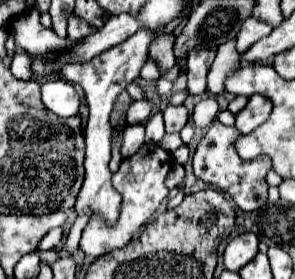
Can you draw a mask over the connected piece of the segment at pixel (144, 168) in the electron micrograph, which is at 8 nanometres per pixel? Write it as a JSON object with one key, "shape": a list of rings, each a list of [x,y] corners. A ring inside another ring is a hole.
{"shape":[[[144,144],[144,146],[140,146],[140,150],[134,156],[124,158],[118,172],[114,174],[114,188],[122,194],[120,220],[114,226],[106,226],[100,218],[94,216],[82,232],[80,250],[90,258],[98,258],[102,254],[108,254],[110,250],[118,250],[118,248],[126,246],[134,238],[134,234],[140,230],[140,226],[144,226],[152,220],[160,202],[168,196],[170,190],[166,188],[164,180],[166,180],[168,172],[172,170],[172,164],[174,164],[172,154],[166,152],[164,148],[160,148],[158,144]]]}

